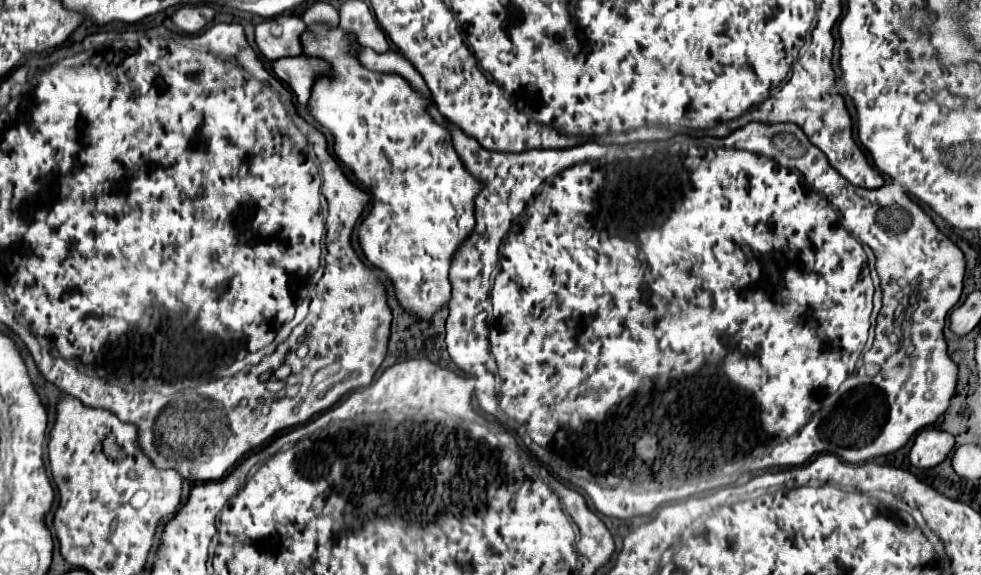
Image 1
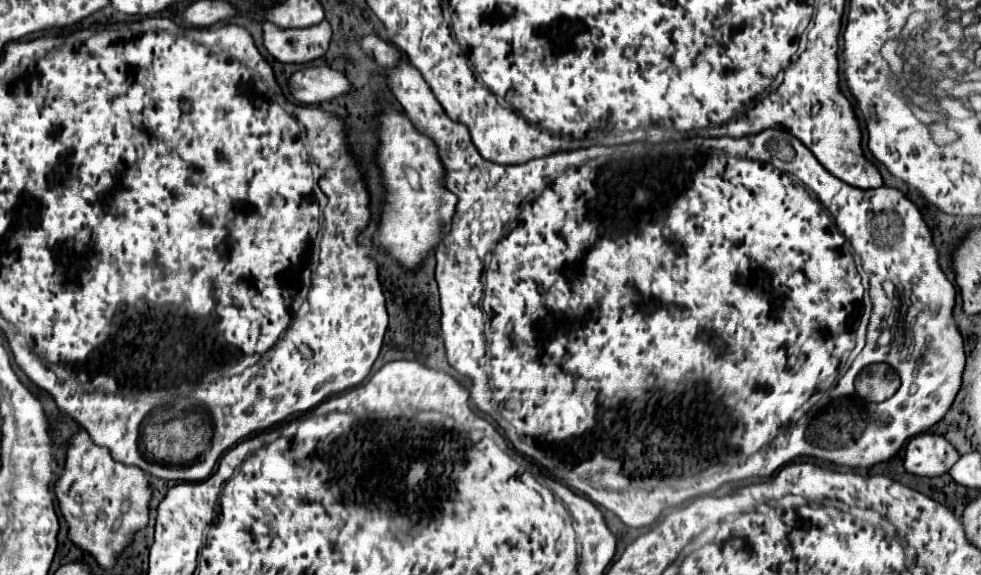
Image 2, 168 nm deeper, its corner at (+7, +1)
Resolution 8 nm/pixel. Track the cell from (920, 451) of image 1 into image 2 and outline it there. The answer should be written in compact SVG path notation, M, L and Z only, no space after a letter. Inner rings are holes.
M920 433L906 445L904 467L920 477L936 477L946 473L958 461L956 449L940 435Z

